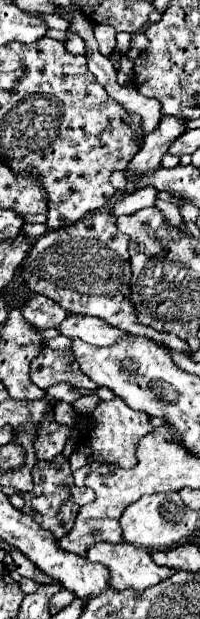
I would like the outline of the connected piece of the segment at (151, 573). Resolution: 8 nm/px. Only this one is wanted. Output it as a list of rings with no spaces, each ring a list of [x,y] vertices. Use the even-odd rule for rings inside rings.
[[[95,543],[85,557],[93,563],[105,565],[111,571],[111,587],[117,591],[145,591],[175,573],[169,567],[155,565],[149,551],[129,543]]]

